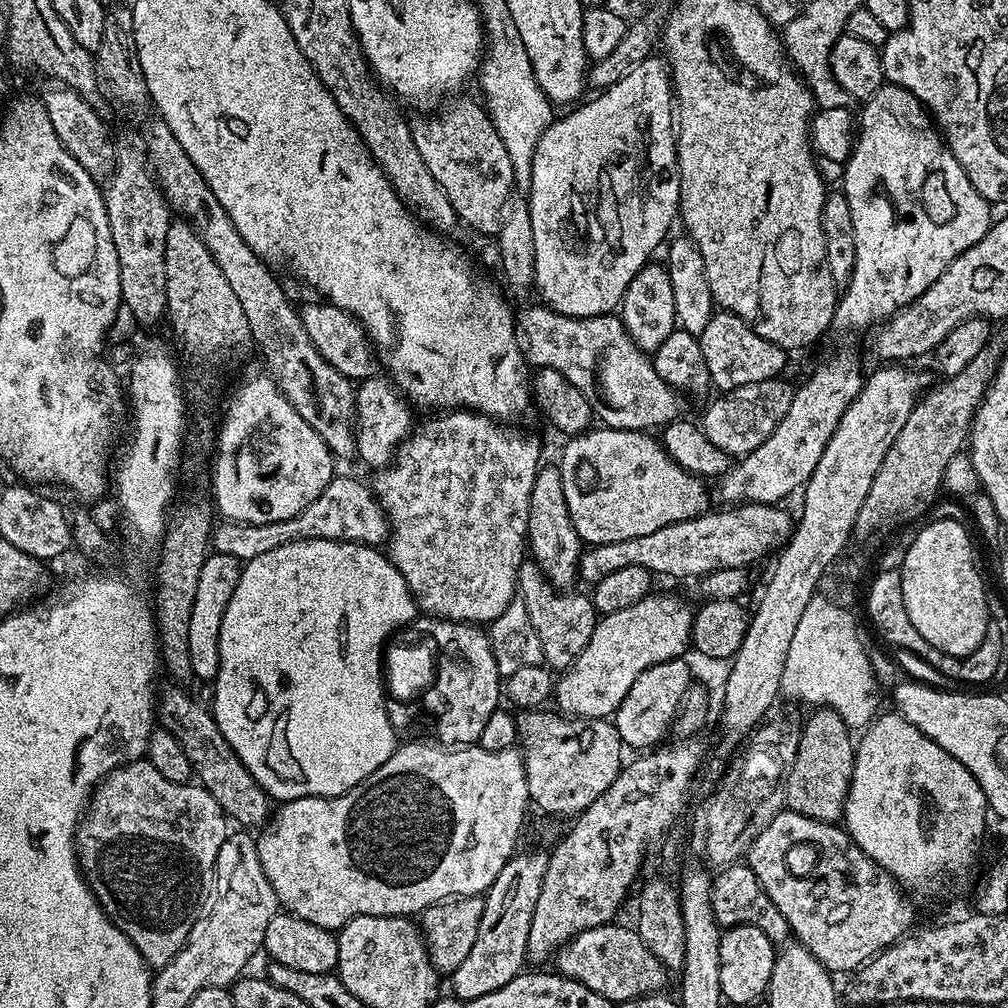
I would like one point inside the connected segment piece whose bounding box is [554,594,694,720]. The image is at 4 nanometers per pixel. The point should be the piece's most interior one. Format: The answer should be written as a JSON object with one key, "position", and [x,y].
{"position":[625,642]}

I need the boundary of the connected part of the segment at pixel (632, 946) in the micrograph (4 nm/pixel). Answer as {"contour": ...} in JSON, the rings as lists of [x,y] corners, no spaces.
{"contour":[[[620,922],[603,924],[572,937],[555,953],[555,960],[554,968],[559,975],[582,982],[582,986],[594,990],[594,994],[602,994],[613,1002],[663,993],[670,976],[669,969],[650,954],[635,927],[623,928]]]}

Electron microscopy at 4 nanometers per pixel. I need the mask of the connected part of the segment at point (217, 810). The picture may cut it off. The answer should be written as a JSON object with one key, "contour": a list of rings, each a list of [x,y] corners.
{"contour":[[[147,759],[123,764],[96,785],[76,829],[76,859],[101,910],[134,942],[149,969],[166,967],[184,949],[190,930],[213,895],[218,850],[222,850],[222,842],[229,834],[228,817],[204,787],[196,782],[170,782]]]}

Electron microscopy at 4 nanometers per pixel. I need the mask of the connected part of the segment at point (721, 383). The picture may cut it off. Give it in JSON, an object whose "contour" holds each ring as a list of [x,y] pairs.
{"contour":[[[717,310],[712,313],[710,326],[700,335],[702,355],[706,357],[706,370],[710,370],[711,387],[721,393],[734,390],[738,386],[750,386],[750,382],[766,382],[777,379],[788,364],[789,353],[774,342],[766,342],[742,318],[732,312]]]}

